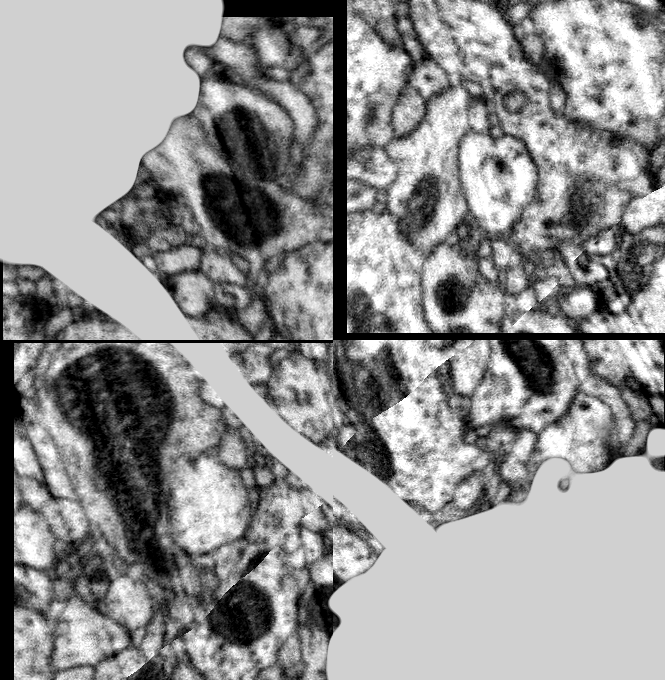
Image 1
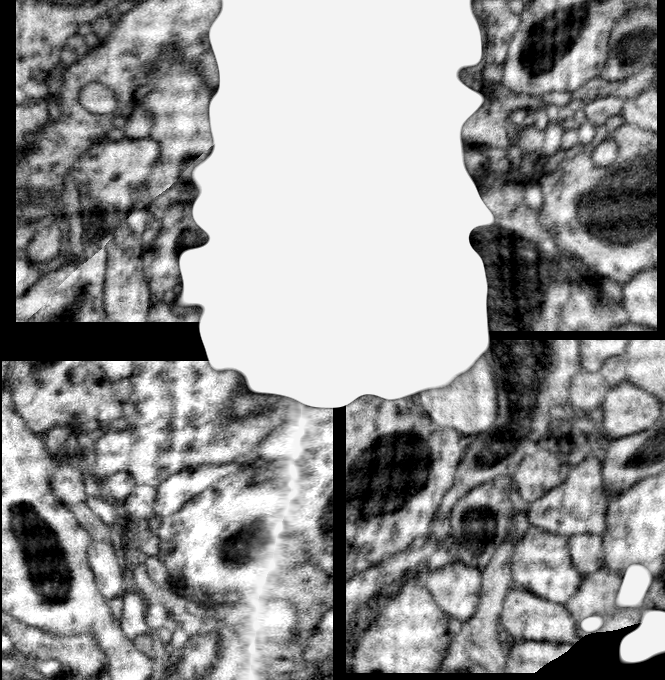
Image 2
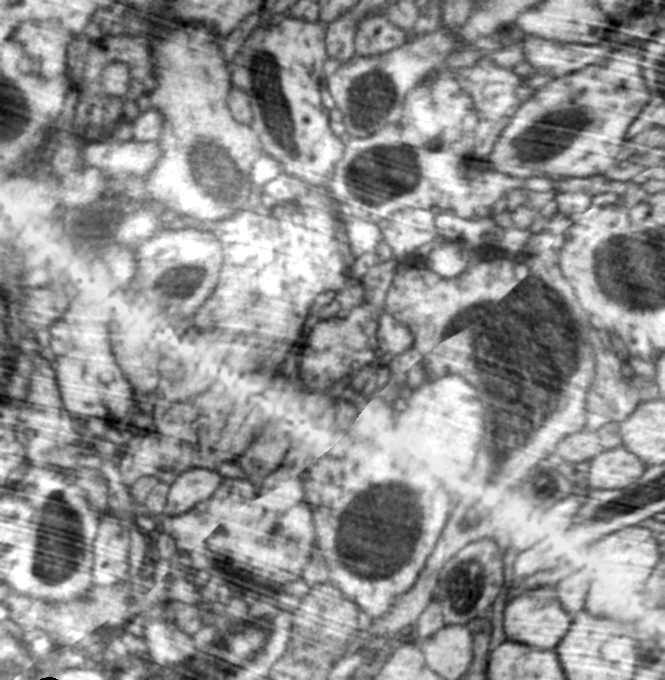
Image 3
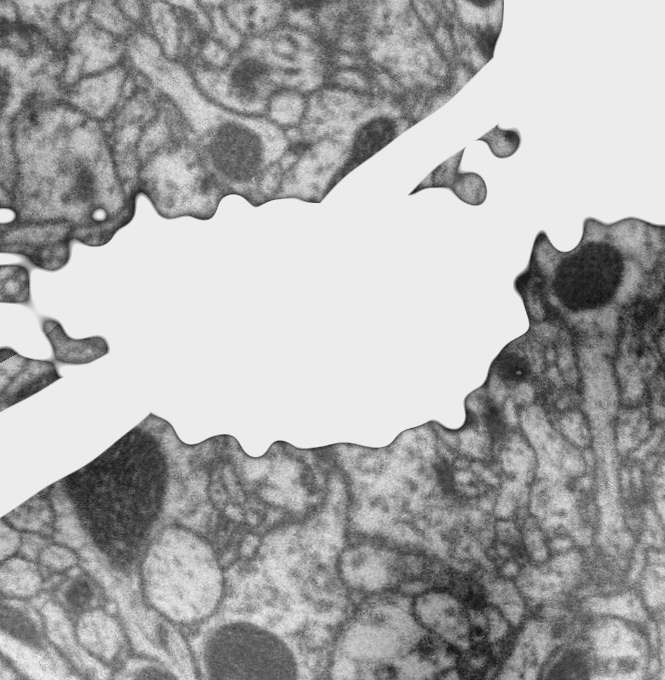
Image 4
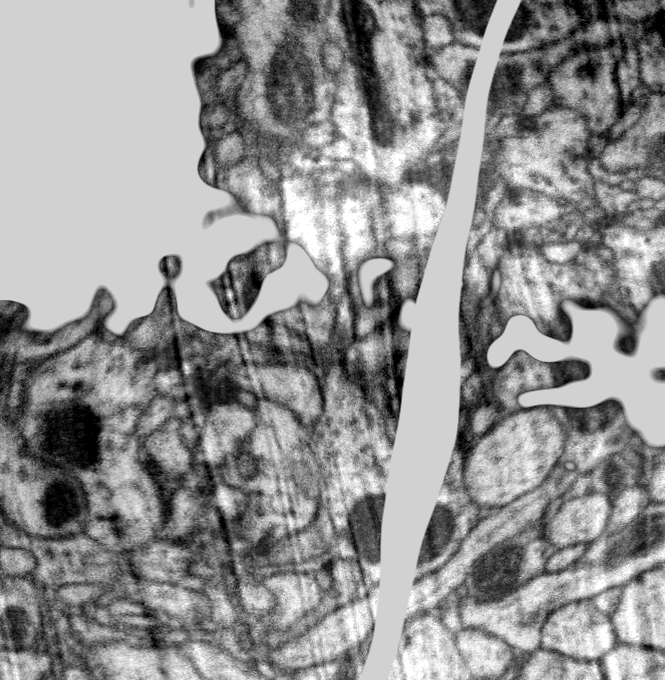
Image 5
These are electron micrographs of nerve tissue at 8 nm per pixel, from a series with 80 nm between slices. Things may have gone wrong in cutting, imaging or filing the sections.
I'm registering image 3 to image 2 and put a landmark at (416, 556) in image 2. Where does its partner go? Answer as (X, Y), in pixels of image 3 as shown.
(409, 623)

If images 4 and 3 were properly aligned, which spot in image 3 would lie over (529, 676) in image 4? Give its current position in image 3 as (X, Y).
(100, 534)

